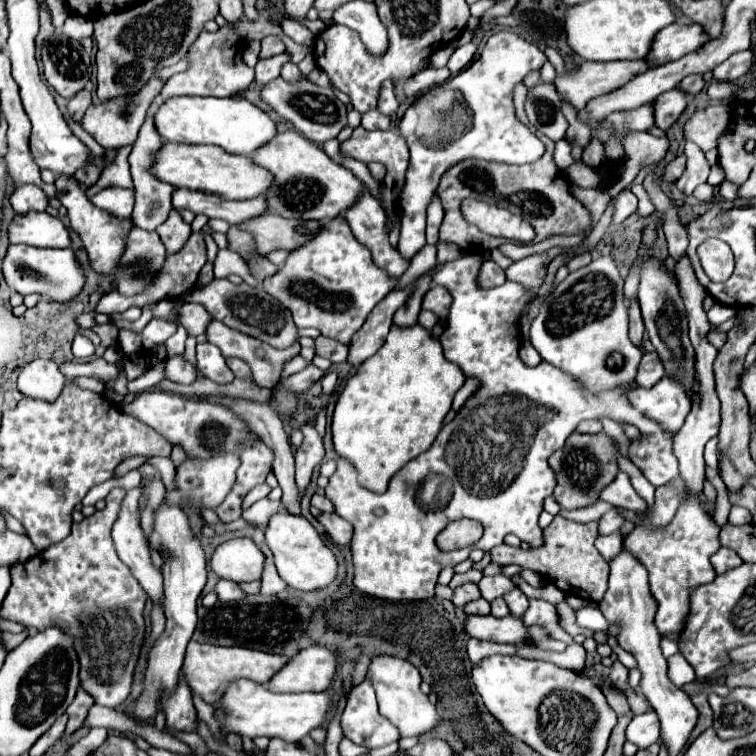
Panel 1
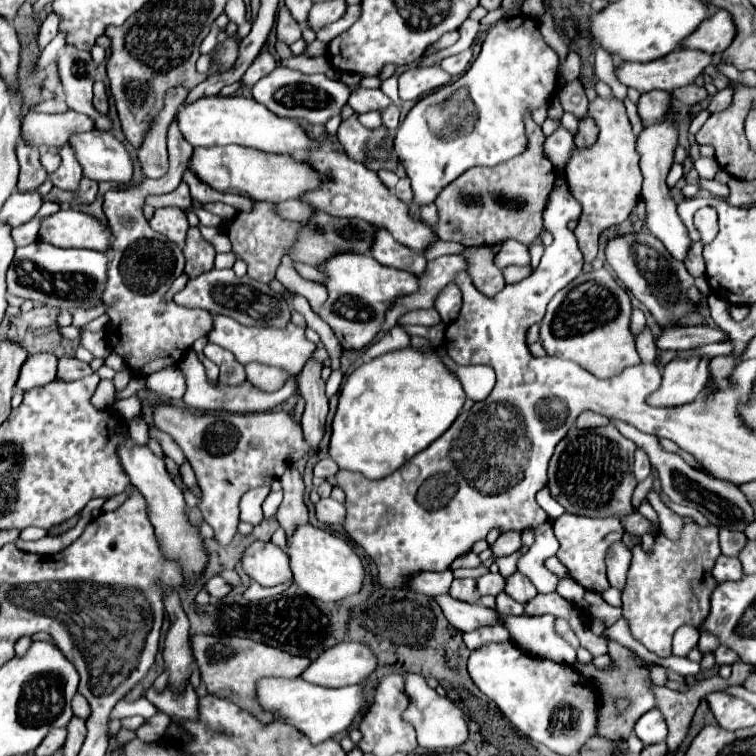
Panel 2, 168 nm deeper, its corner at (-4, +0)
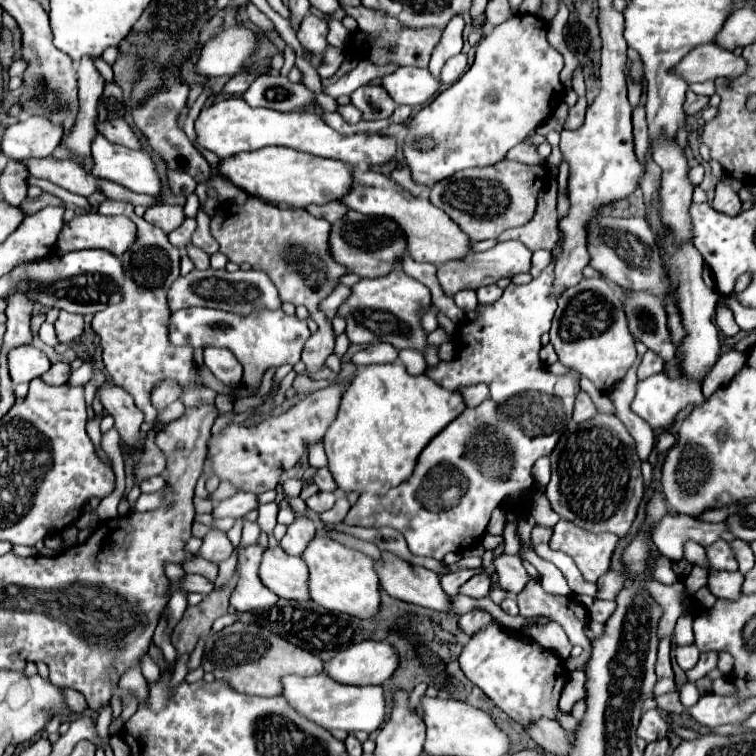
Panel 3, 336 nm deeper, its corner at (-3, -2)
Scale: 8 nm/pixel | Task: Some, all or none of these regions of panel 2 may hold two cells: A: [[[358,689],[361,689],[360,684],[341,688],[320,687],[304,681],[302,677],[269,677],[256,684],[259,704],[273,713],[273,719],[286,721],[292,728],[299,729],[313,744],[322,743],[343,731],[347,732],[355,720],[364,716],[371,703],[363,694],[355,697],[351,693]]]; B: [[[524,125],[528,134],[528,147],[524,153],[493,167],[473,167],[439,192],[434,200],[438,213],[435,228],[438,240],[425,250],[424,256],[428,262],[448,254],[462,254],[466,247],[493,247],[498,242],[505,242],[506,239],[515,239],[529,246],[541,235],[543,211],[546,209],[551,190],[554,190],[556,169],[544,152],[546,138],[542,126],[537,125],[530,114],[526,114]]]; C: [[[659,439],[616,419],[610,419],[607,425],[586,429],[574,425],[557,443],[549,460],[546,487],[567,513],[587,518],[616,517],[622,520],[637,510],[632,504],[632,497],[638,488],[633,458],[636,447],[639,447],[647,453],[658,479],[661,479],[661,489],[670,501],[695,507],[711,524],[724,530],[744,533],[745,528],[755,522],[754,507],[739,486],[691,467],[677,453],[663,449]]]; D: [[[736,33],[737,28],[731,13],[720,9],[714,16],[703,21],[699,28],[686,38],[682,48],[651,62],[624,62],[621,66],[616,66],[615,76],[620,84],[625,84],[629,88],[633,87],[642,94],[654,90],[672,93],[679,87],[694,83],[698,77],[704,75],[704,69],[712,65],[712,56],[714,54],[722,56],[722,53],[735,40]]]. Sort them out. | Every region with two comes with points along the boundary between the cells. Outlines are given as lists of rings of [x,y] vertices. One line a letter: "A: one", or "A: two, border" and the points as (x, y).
A: one
B: two, border (438, 240), (456, 241), (466, 246)
C: two, border (610, 421), (622, 434), (630, 438), (636, 446)
D: two, border (682, 47), (702, 49), (712, 55)

